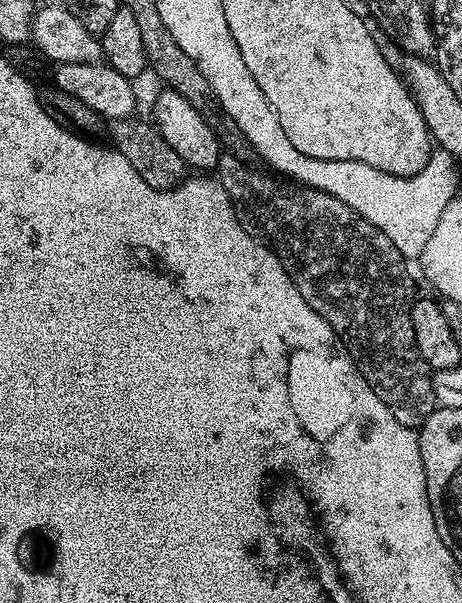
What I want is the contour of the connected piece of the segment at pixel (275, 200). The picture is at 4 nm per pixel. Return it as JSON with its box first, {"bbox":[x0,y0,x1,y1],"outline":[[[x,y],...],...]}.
{"bbox":[215,155,435,429],"outline":[[[223,155],[215,170],[216,180],[227,191],[239,223],[252,237],[263,238],[264,244],[273,250],[295,283],[299,295],[303,295],[311,308],[333,328],[335,335],[344,343],[345,350],[353,356],[363,379],[367,379],[375,395],[387,403],[391,415],[395,415],[395,419],[409,429],[417,429],[432,415],[435,402],[433,373],[419,355],[415,327],[409,314],[413,309],[415,292],[409,269],[405,266],[408,265],[406,258],[401,256],[395,243],[391,243],[391,239],[379,231],[379,227],[363,219],[339,198],[300,183],[280,185],[276,176],[268,172],[260,173],[244,165],[239,158],[237,155]]]}

